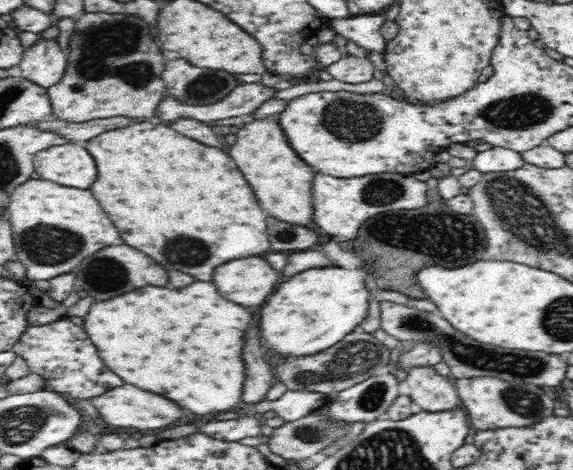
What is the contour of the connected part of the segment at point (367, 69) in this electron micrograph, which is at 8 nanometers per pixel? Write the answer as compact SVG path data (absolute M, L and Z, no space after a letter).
M346 56L326 67L328 73L344 83L366 83L374 79L374 65L368 58Z

